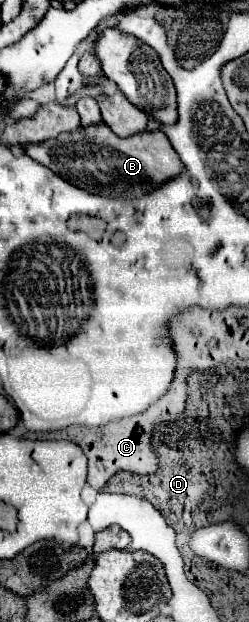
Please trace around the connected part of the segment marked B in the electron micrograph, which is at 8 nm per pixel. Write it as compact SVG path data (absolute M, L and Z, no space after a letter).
M105 123L79 127L45 143L27 145L25 153L59 173L65 181L101 197L133 199L153 193L185 171L183 161L173 149L169 137L161 131L143 131L131 137L117 137Z

